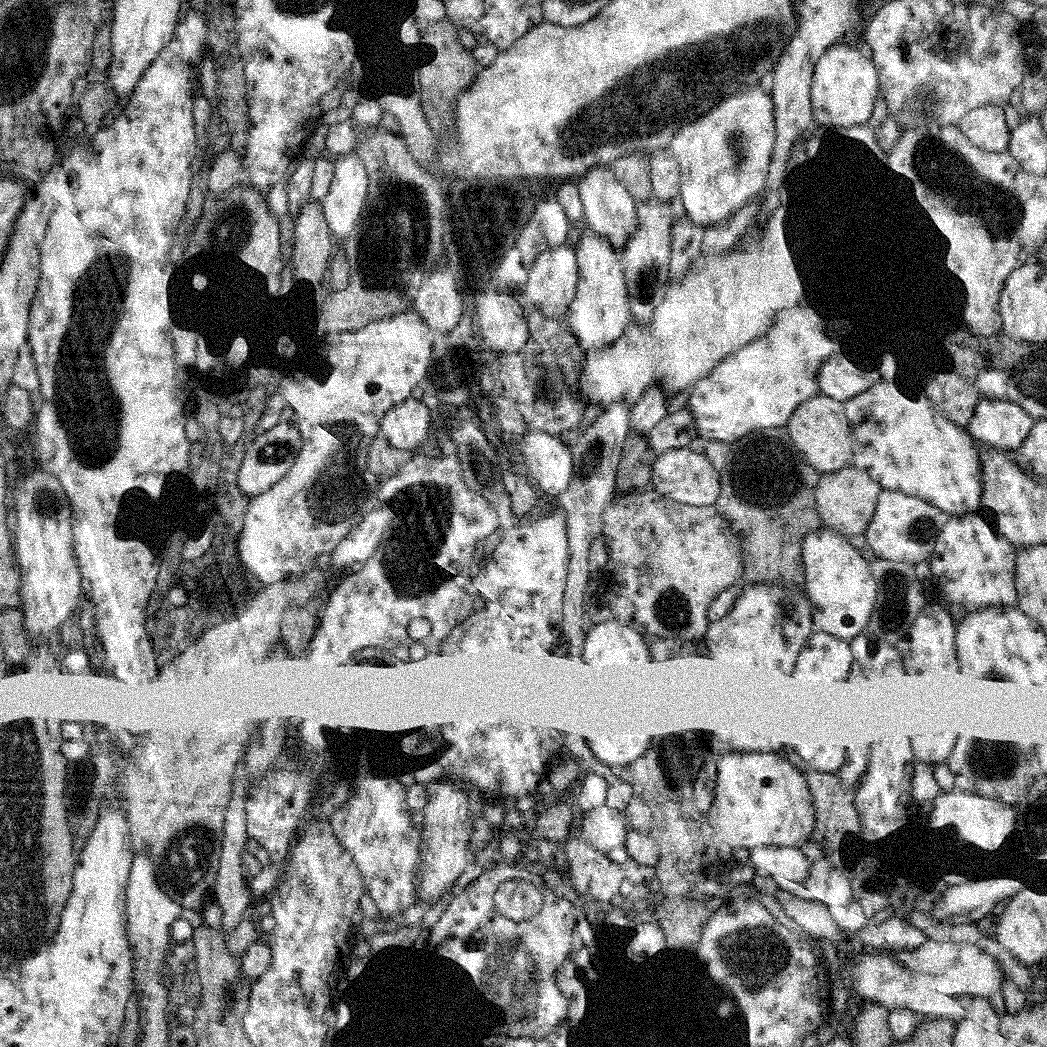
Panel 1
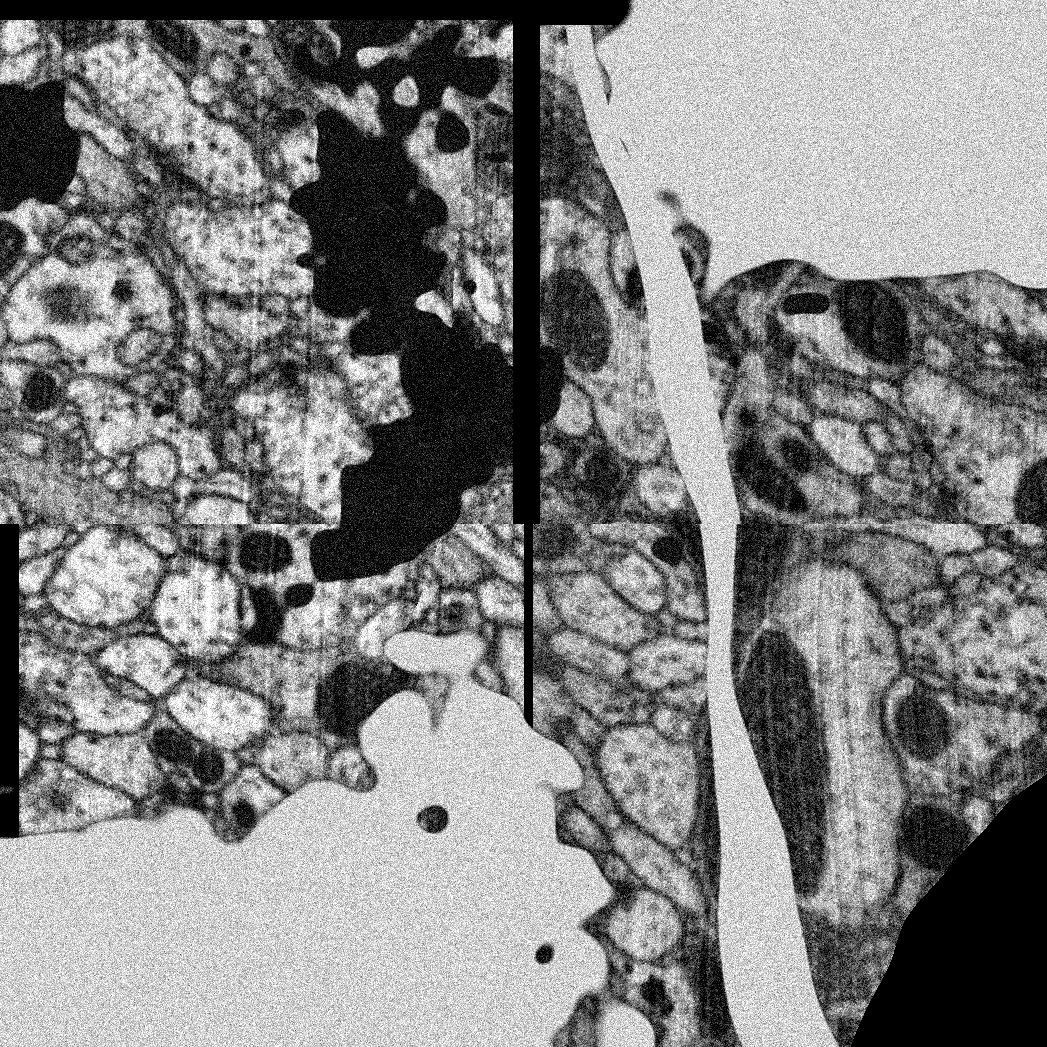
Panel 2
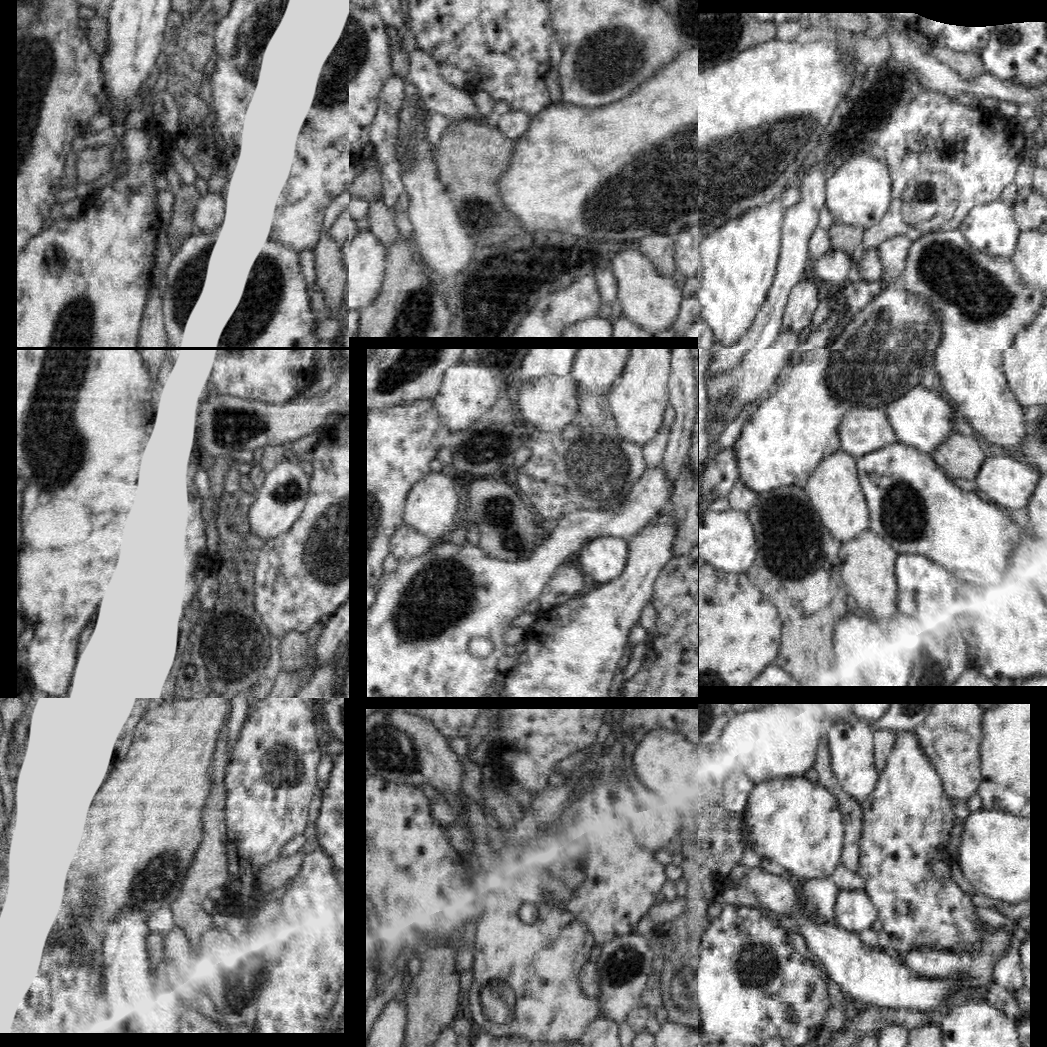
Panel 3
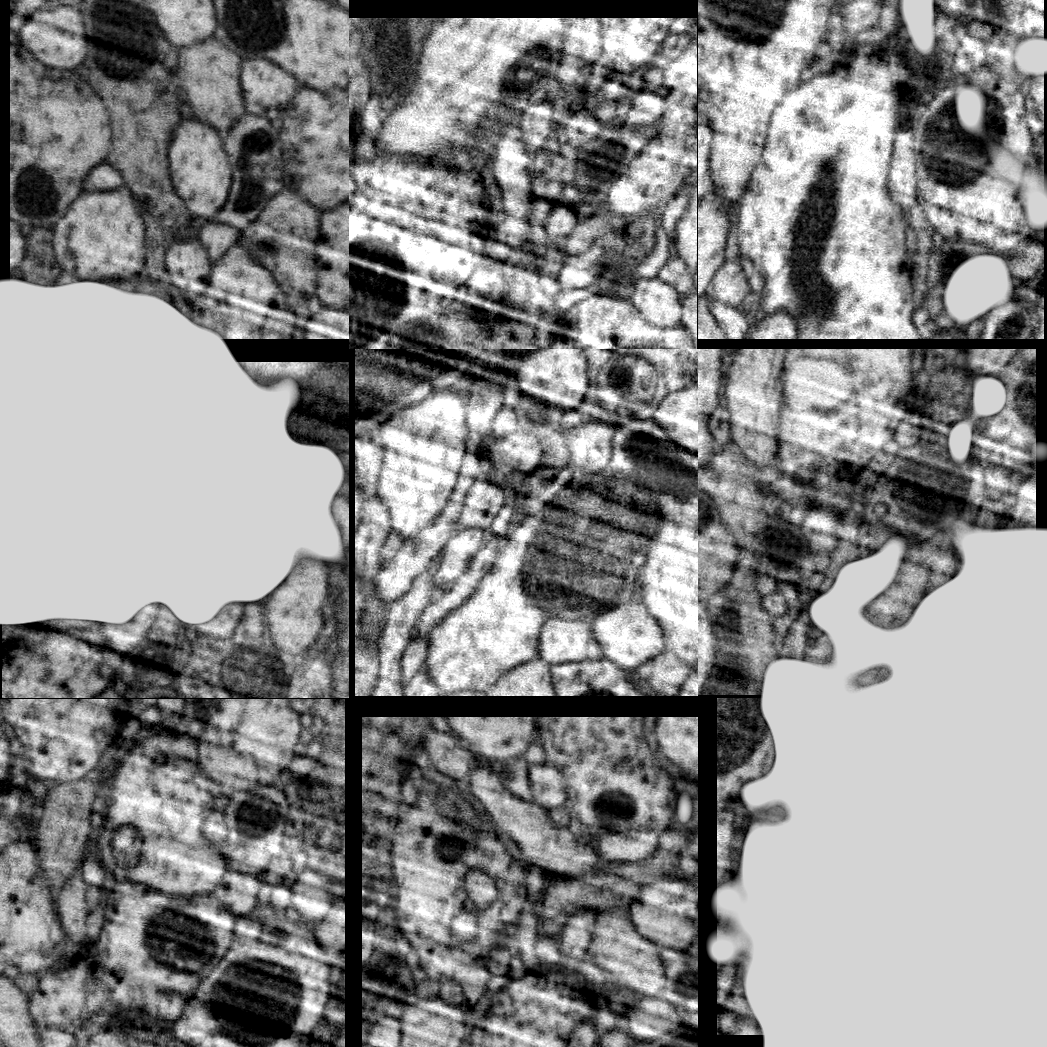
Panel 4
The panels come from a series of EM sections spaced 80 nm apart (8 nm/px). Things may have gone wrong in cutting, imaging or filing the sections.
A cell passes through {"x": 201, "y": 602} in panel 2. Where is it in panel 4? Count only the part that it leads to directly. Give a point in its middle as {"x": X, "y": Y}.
{"x": 102, "y": 236}

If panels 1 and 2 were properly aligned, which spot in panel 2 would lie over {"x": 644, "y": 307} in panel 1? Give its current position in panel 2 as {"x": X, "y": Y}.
{"x": 575, "y": 650}

